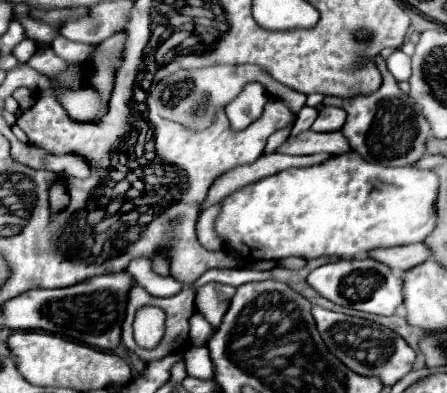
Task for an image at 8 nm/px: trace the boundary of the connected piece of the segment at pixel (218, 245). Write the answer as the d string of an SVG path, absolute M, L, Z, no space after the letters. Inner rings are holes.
M214 203L212 207L204 209L204 213L198 219L198 241L206 247L206 249L222 249L224 243L218 239L218 233L214 229L214 221L220 213L220 205L222 203Z

